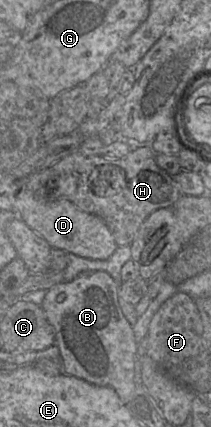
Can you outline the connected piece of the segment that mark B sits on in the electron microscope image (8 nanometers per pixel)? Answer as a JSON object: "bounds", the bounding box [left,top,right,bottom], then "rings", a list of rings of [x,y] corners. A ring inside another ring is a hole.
{"bounds":[42,271,138,404],"rings":[[[105,271],[83,273],[72,281],[59,283],[49,289],[42,301],[48,321],[54,327],[63,372],[100,387],[111,387],[126,404],[135,390],[135,364],[138,359],[133,326],[125,318],[118,303],[119,286]]]}

